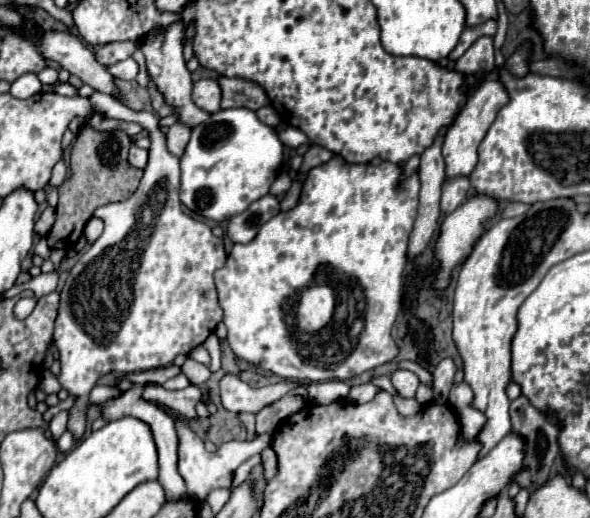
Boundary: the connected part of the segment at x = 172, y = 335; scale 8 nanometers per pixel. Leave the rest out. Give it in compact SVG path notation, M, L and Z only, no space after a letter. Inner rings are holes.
M95 91L89 97L93 111L103 113L111 119L135 121L149 131L149 163L143 169L141 183L137 191L123 203L109 203L93 211L95 217L103 219L103 235L89 245L69 271L65 287L61 291L59 315L55 321L55 347L59 351L61 375L59 383L69 395L75 395L75 403L69 409L67 431L73 433L73 441L81 439L85 433L85 415L89 407L89 393L97 381L107 373L137 373L147 369L157 369L171 365L181 353L189 353L201 345L223 319L223 309L217 301L217 291L213 283L213 273L225 265L223 239L211 233L203 221L193 219L181 211L179 201L179 159L167 151L165 133L159 127L159 115L133 111L121 101L107 93Z

